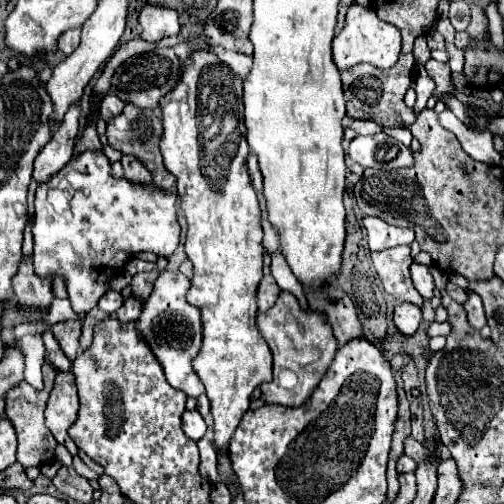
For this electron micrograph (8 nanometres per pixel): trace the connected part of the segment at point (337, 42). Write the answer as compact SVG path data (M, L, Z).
M350 6L350 12L346 16L346 26L334 36L332 40L332 56L338 70L348 70L360 62L372 64L376 68L392 68L392 64L398 60L400 54L400 32L378 18L376 10L372 6Z

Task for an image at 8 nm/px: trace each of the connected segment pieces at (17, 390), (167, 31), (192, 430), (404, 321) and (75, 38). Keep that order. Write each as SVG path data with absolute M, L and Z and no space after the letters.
M44 364L42 372L44 372L44 388L42 390L36 390L30 384L22 382L22 384L16 384L14 388L10 388L10 392L6 394L6 416L14 424L16 436L18 436L16 460L24 468L46 464L48 460L54 458L54 450L56 450L56 440L54 440L52 432L46 428L46 424L44 424L44 408L46 408L46 400L50 396L50 390L54 386L54 376L58 372L50 364Z
M148 4L146 8L142 8L138 22L142 26L140 36L148 42L156 42L164 36L174 36L180 32L178 12L172 8L166 8L166 6Z
M186 410L182 414L182 430L190 440L200 440L206 432L206 422L198 410Z
M406 302L396 306L396 310L394 310L394 324L398 326L398 330L402 334L412 336L418 330L420 322L422 322L422 312L420 312L418 306L406 304Z
M70 28L70 30L66 30L66 32L58 38L58 50L60 50L64 56L72 54L72 52L78 48L78 44L80 44L80 30L78 30L78 28Z

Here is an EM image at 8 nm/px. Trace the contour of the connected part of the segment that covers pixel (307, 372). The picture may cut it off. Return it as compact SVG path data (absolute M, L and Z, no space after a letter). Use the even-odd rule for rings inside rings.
M280 292L278 300L274 302L274 306L270 310L258 312L256 326L262 334L262 338L268 342L272 356L274 356L274 380L260 384L262 400L266 404L282 404L282 406L290 406L290 408L298 408L298 406L306 404L310 394L320 384L326 368L330 366L330 362L338 350L338 342L334 340L334 332L330 332L330 324L326 324L326 316L322 316L320 312L314 312L314 310L304 310L294 294ZM282 370L292 370L296 374L298 382L294 388L288 390L284 386L280 386L278 374Z

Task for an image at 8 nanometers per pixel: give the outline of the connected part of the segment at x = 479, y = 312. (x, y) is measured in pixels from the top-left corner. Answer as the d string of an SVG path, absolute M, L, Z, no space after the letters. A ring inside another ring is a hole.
M468 290L468 300L464 304L466 312L468 312L468 322L472 328L480 330L484 324L486 324L486 316L484 316L484 304L482 304L482 298L478 294L472 294Z

